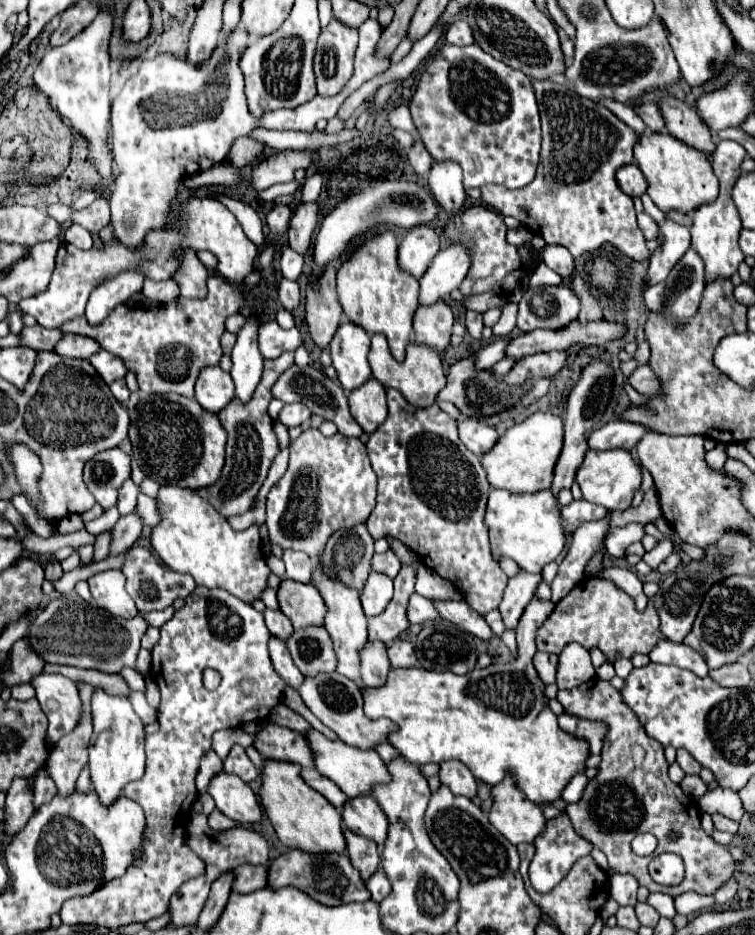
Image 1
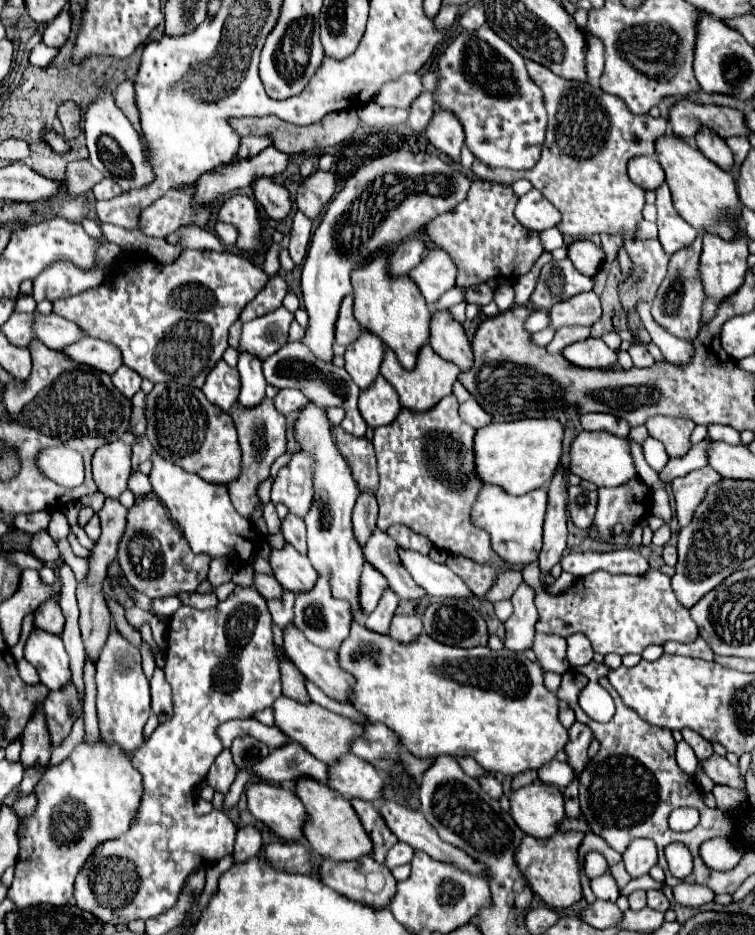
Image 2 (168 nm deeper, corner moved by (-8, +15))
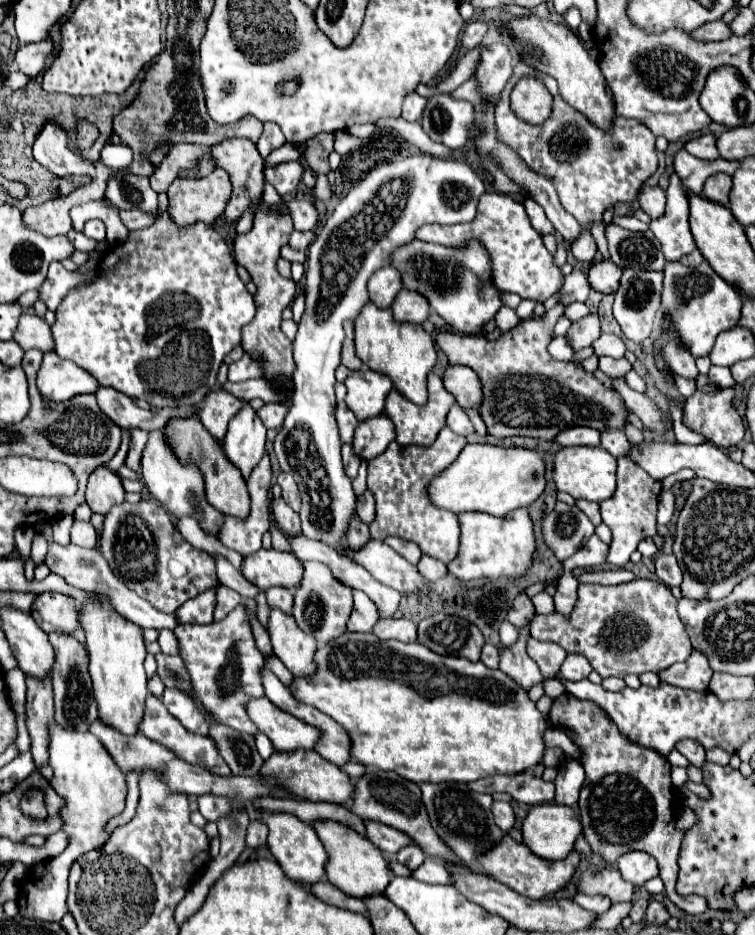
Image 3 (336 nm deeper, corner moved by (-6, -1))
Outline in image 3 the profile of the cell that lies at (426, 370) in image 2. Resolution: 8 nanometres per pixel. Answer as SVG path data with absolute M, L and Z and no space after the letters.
M434 372L428 374L428 402L424 406L416 406L412 404L408 398L404 398L396 388L390 390L390 394L386 396L386 408L384 412L392 418L394 426L396 426L396 442L402 444L402 446L408 446L408 444L418 444L418 446L428 446L436 440L438 432L444 428L446 424L446 414L448 410L452 408L454 404L454 398L452 394L444 388L442 384L442 378L436 376Z

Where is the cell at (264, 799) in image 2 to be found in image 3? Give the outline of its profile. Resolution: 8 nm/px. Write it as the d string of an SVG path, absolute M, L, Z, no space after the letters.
M268 812L264 816L264 822L268 826L268 848L290 880L310 886L326 878L326 872L324 872L324 864L328 860L326 850L310 824L302 822L300 818L288 812Z

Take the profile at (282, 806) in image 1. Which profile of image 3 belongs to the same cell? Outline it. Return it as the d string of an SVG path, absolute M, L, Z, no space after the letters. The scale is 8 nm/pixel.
M318 820L312 826L328 852L326 876L330 884L340 888L344 894L352 894L356 898L364 898L368 894L384 894L384 888L388 886L390 880L388 862L368 838L360 836L356 830L348 828L346 824L334 820Z

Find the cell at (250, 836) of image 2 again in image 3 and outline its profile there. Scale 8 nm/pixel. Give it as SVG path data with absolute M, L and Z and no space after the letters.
M250 822L246 834L246 848L258 850L260 846L266 844L266 836L268 836L268 828L264 828L264 822Z

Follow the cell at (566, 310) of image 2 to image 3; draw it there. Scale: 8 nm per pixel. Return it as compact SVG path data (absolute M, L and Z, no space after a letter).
M574 302L574 304L570 304L570 306L564 310L564 316L566 316L568 320L572 320L572 322L578 322L578 320L586 318L588 314L590 314L590 308L588 308L586 304L582 304L582 302Z

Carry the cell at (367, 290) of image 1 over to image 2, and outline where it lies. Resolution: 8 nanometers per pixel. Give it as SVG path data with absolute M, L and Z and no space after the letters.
M378 256L376 260L372 260L372 264L366 264L364 268L358 268L352 272L356 320L364 330L378 336L396 354L398 362L406 370L414 370L418 352L430 338L432 312L428 310L426 300L422 300L422 294L418 292L418 288L414 288L412 280L408 276L400 276L400 278L388 276L386 264L388 264L388 258Z

